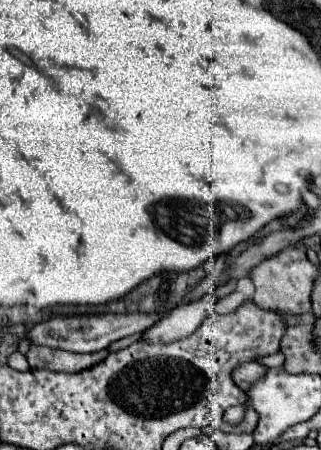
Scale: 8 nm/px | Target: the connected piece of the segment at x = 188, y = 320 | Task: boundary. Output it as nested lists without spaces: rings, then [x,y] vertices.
[[[208,294],[200,301],[174,309],[174,313],[168,315],[168,319],[164,317],[152,329],[144,331],[144,341],[170,343],[170,341],[188,337],[190,333],[196,331],[196,325],[200,325],[204,317],[214,314],[214,303],[216,302],[217,298],[213,294]]]

